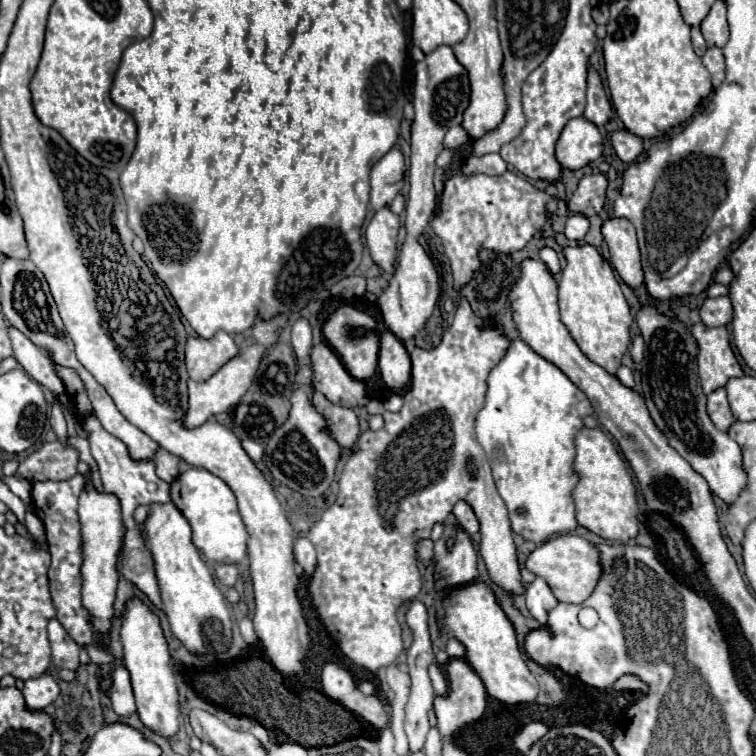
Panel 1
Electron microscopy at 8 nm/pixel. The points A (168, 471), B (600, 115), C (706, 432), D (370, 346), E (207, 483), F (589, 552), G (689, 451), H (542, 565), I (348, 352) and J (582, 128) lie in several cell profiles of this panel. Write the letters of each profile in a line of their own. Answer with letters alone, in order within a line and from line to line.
A
B
C G
D I
E
F H
J

